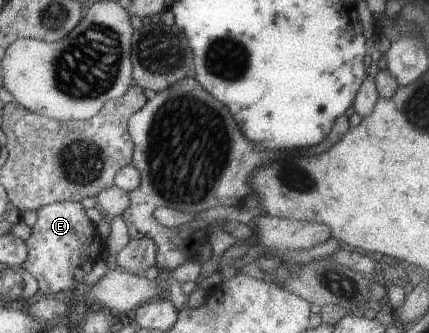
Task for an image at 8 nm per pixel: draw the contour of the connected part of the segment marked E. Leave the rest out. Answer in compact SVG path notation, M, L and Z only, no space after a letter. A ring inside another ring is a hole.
M60 201L43 206L37 211L38 219L27 239L27 257L21 264L38 282L46 296L69 296L78 288L74 270L84 262L96 262L107 247L97 227L86 215L82 203Z

